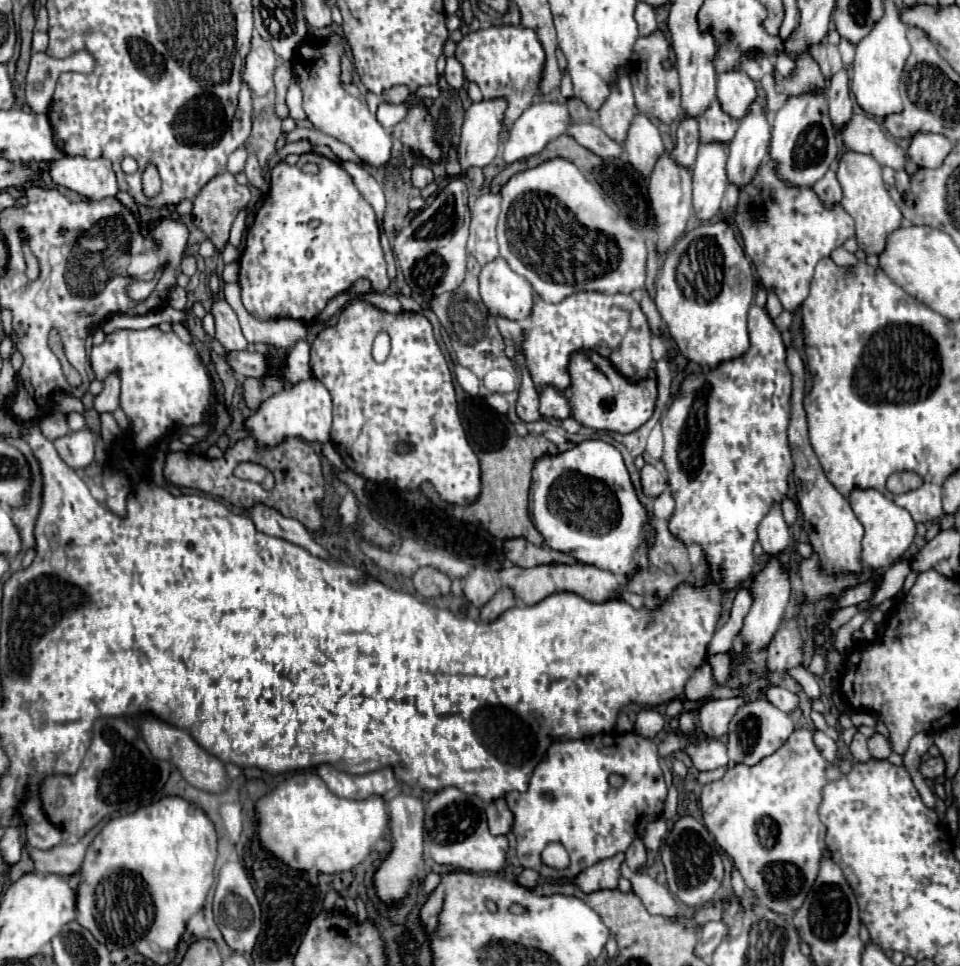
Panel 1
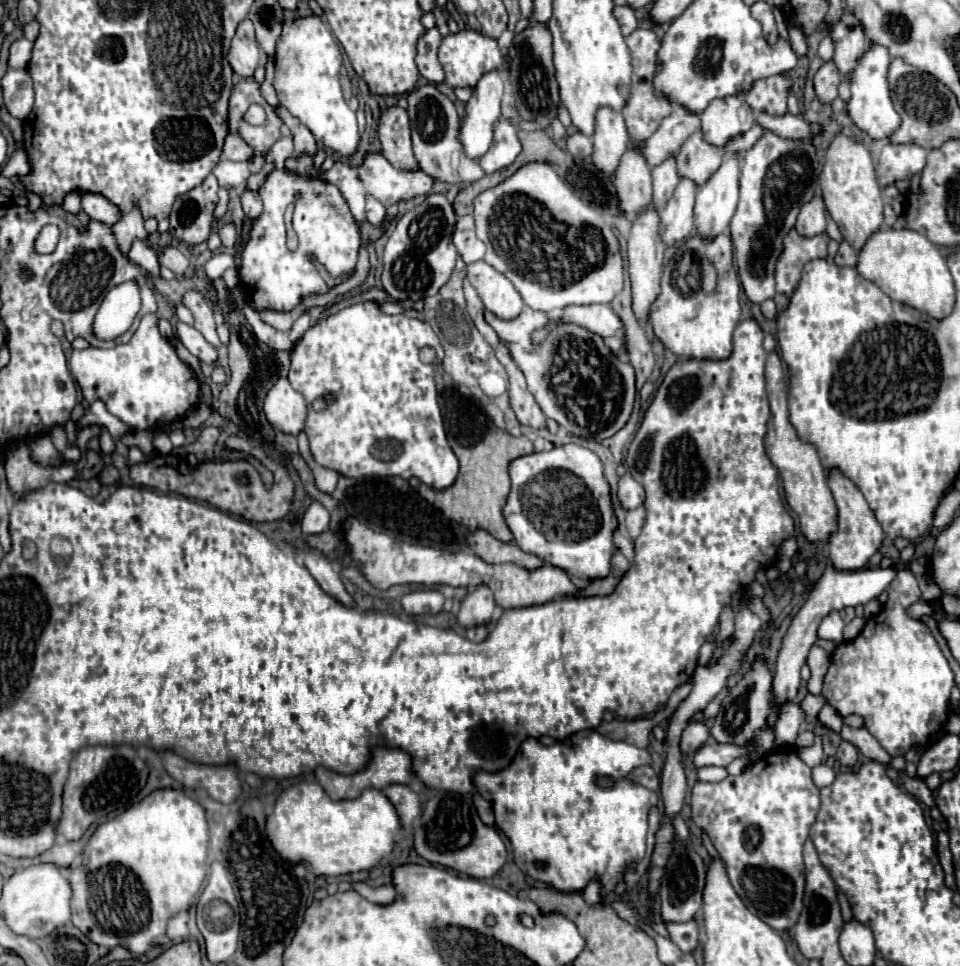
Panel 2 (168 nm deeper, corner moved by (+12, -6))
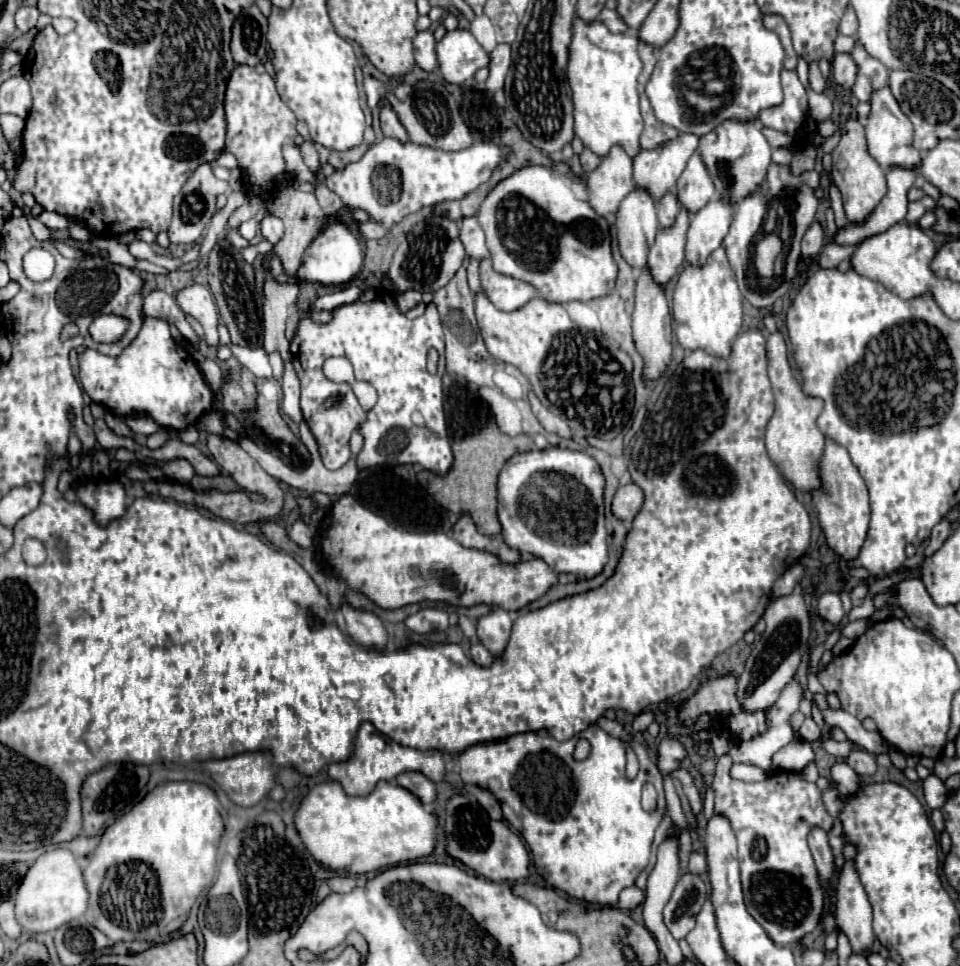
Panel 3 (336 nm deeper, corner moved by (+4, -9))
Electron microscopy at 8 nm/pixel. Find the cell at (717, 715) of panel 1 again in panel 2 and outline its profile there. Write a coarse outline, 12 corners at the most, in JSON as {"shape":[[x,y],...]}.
{"shape":[[704,721],[690,723],[684,729],[682,753],[694,753],[710,737]]}

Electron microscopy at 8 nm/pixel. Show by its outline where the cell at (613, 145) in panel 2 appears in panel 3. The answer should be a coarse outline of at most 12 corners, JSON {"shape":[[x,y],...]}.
{"shape":[[620,146],[586,176],[586,200],[606,218],[634,190]]}

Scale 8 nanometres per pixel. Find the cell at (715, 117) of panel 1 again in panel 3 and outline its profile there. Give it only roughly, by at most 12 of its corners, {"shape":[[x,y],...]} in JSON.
{"shape":[[694,152],[678,178],[676,198],[696,214],[714,196],[712,180]]}

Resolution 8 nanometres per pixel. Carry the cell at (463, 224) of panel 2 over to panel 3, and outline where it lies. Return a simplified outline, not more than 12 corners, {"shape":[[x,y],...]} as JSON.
{"shape":[[476,216],[462,220],[460,240],[468,256],[488,256]]}

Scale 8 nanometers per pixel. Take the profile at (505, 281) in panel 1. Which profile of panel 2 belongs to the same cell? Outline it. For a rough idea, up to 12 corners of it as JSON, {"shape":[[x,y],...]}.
{"shape":[[486,261],[466,277],[484,307],[510,321],[524,301],[516,287]]}

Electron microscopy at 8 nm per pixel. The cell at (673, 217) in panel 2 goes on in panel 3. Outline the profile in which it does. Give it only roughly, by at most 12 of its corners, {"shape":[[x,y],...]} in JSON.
{"shape":[[688,212],[658,230],[648,272],[666,286],[684,266]]}

